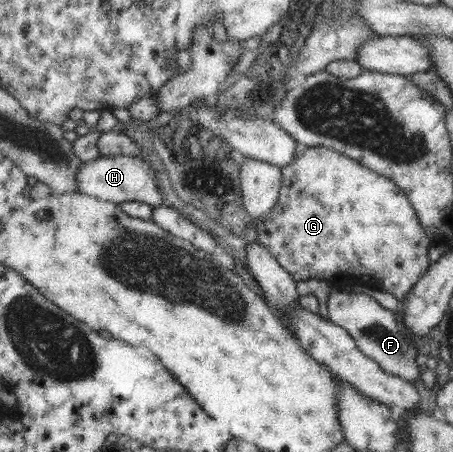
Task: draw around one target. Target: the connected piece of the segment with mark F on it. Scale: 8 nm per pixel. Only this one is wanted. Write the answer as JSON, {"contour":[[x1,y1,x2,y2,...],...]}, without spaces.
{"contour":[[337,289,329,294,327,308,328,319,348,332,360,352,375,360,382,370,412,384,422,381,420,369,427,364,417,360,416,338,405,330,405,326,398,324,395,312,385,309,372,296,360,291,346,293]]}

